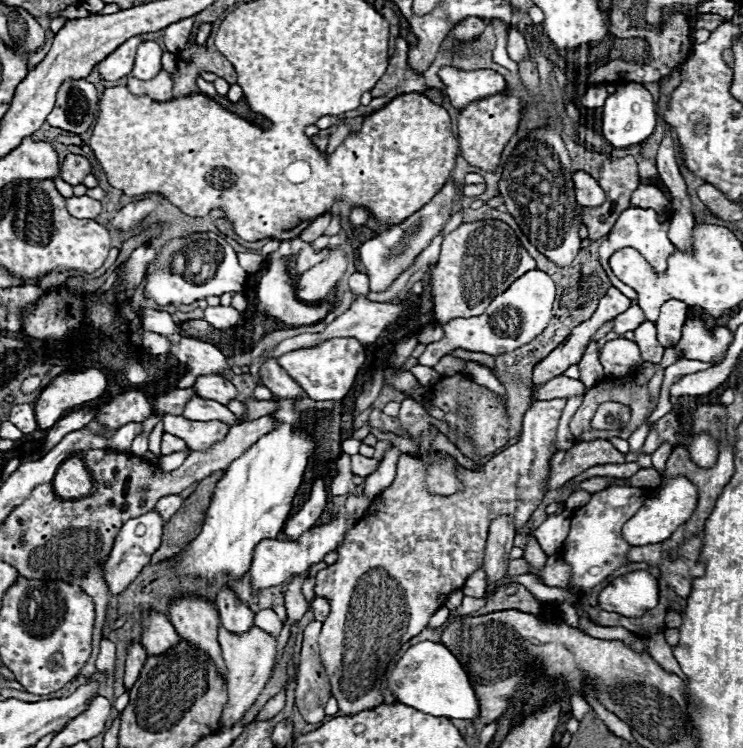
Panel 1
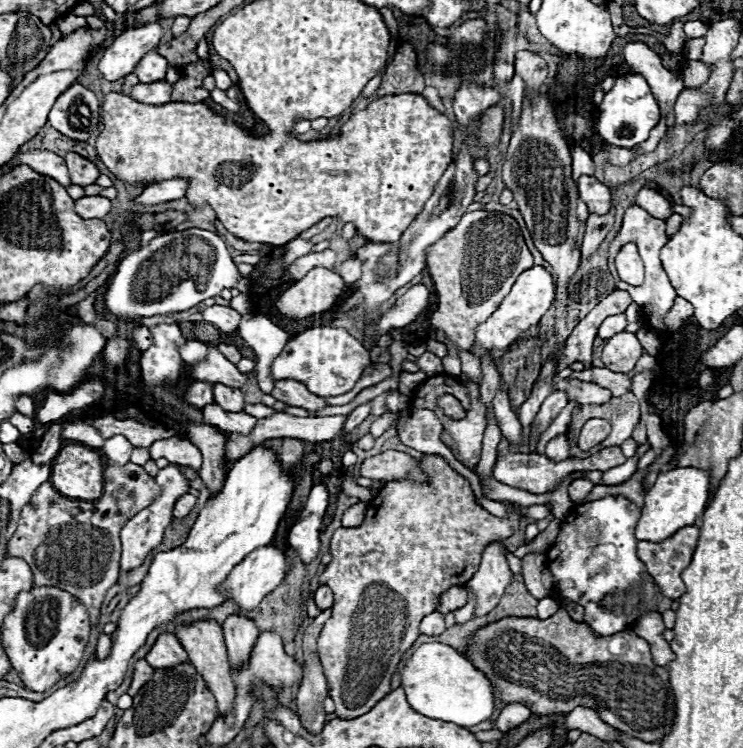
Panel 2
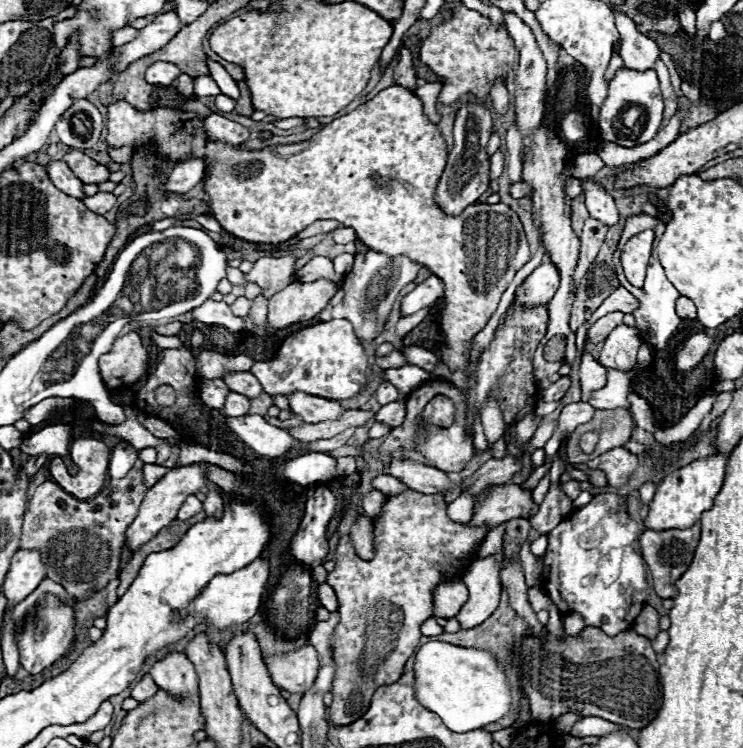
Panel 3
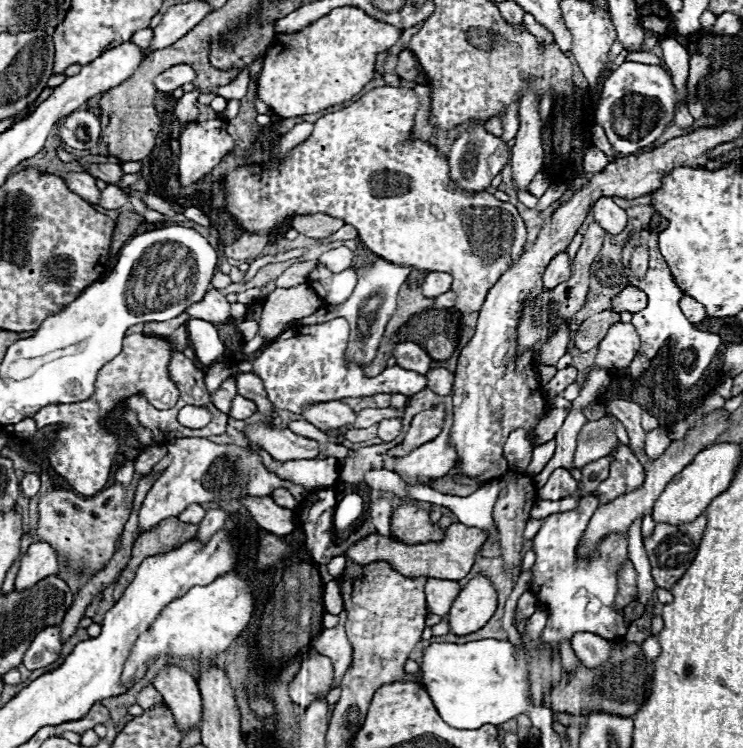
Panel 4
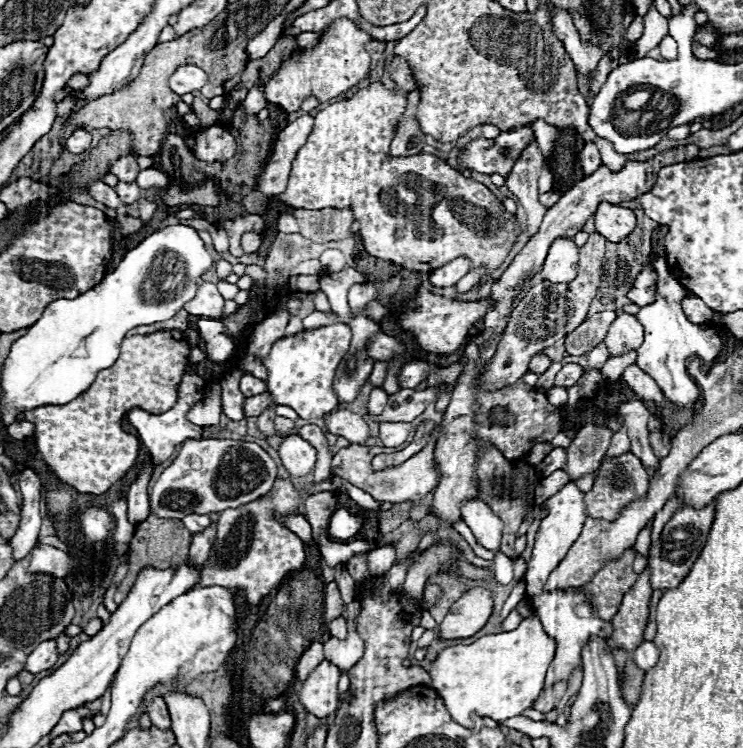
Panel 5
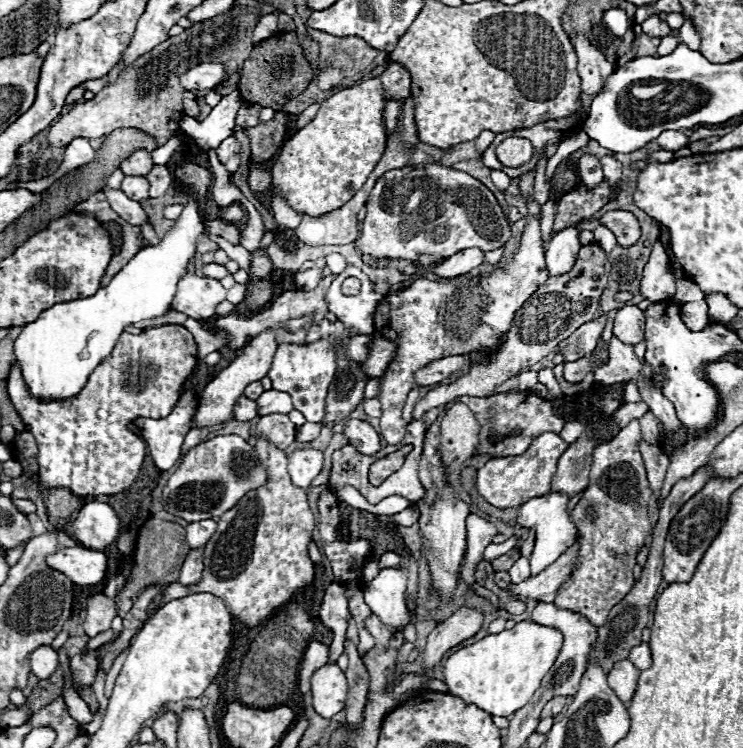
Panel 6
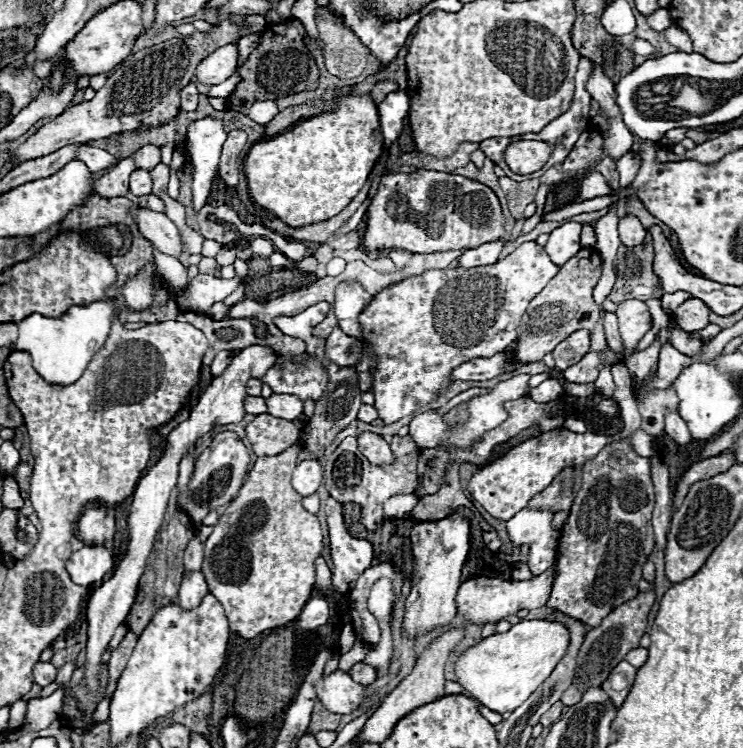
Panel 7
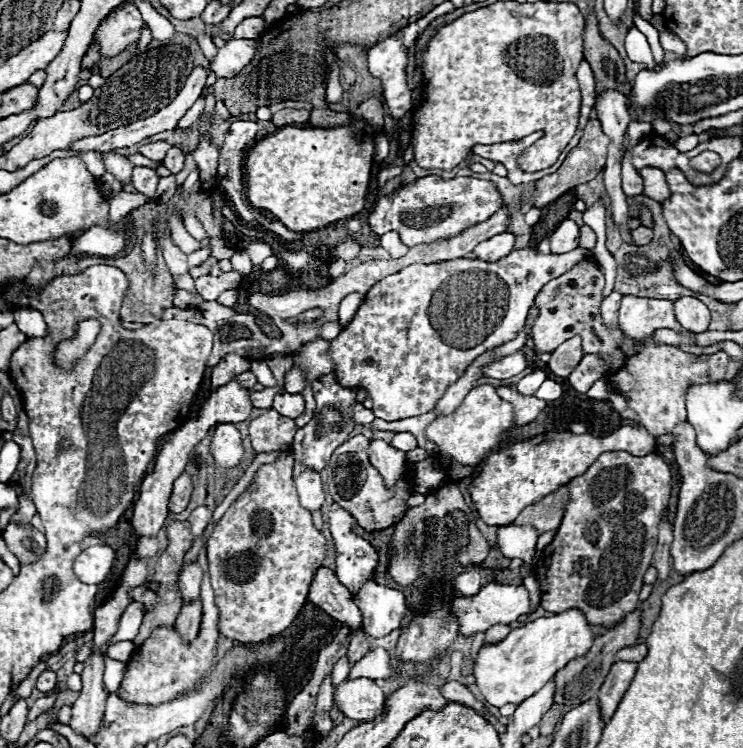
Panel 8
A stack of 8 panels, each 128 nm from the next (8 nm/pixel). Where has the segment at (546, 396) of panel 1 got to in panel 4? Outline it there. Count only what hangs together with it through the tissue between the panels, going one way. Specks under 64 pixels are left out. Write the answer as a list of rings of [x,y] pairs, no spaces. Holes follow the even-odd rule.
[[[614,398],[614,400],[608,402],[606,410],[608,410],[608,414],[616,416],[624,424],[624,428],[626,428],[626,432],[630,436],[630,448],[634,452],[642,452],[644,436],[646,436],[646,432],[640,426],[642,408],[638,404],[634,404],[634,402],[628,402],[628,400],[622,400],[622,398]]]

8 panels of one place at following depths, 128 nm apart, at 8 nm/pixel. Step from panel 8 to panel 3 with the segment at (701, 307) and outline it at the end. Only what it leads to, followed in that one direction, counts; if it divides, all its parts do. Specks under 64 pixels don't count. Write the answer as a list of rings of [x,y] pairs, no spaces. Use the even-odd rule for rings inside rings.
[[[680,296],[676,302],[676,310],[680,314],[680,318],[696,318],[696,306],[694,302],[690,302],[690,298]]]

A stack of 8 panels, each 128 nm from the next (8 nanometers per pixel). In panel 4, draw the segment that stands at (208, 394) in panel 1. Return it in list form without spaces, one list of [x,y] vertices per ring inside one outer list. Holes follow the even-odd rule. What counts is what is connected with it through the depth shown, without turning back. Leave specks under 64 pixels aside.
[[[236,396],[234,402],[232,402],[232,412],[230,416],[236,418],[236,420],[246,420],[248,416],[252,416],[256,412],[256,404],[248,398],[242,398],[242,396]]]

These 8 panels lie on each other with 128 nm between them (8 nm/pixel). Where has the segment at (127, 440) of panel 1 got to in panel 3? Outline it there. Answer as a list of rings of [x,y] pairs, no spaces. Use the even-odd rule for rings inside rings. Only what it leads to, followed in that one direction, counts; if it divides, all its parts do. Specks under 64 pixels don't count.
[[[120,442],[110,458],[110,466],[108,466],[110,478],[124,478],[132,470],[136,458],[138,458],[138,450],[134,450],[128,442]]]

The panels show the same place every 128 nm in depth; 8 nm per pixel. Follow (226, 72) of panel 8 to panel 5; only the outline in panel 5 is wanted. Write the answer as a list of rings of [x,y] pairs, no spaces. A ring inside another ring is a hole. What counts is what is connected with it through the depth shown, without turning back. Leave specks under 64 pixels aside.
[[[186,64],[186,66],[180,66],[168,80],[170,88],[176,92],[176,94],[186,94],[186,92],[196,92],[200,90],[204,84],[208,82],[208,74],[198,68],[198,66],[192,66],[192,64]]]

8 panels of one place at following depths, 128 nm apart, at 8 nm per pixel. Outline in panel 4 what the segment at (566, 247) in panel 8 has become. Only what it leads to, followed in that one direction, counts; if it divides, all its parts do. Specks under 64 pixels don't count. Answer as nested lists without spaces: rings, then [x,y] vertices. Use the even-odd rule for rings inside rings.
[[[566,252],[556,254],[556,256],[550,260],[550,264],[546,266],[546,272],[544,272],[544,276],[542,276],[544,288],[550,290],[550,288],[558,286],[558,284],[564,282],[566,278],[570,278],[570,274],[572,274],[572,260],[570,260],[570,256],[568,256]]]

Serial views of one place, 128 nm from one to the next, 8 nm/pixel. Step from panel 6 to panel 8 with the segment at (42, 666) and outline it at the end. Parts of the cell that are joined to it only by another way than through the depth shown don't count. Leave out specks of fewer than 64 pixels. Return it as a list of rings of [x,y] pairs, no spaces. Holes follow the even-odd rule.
[[[44,670],[44,672],[38,676],[38,684],[36,684],[36,688],[38,688],[40,692],[52,692],[54,686],[56,686],[56,672],[52,672],[52,670]]]

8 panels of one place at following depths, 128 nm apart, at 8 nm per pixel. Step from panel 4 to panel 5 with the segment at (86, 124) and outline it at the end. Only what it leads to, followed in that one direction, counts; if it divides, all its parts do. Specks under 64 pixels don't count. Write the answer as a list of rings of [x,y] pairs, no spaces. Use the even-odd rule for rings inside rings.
[[[78,128],[78,130],[74,130],[72,136],[66,140],[66,150],[68,150],[70,154],[82,154],[82,152],[90,150],[90,142],[92,142],[90,132]]]

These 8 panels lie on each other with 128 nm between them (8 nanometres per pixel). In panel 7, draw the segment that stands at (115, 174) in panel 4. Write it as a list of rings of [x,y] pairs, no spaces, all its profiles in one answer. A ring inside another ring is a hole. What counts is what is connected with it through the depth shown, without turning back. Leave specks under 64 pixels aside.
[[[142,146],[138,152],[132,154],[136,168],[152,170],[156,164],[160,164],[160,146]]]

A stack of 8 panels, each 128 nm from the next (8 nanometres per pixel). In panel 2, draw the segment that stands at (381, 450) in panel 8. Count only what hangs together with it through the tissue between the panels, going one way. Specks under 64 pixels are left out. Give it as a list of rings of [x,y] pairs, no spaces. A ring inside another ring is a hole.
[[[274,382],[274,392],[272,396],[288,406],[296,406],[296,408],[304,408],[308,412],[318,412],[322,408],[328,406],[326,398],[318,398],[316,394],[310,394],[306,390],[306,386],[302,386],[300,382]]]

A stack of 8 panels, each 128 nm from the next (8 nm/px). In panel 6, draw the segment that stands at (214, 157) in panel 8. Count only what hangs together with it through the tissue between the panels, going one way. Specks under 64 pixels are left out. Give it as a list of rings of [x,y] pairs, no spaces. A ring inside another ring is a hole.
[[[232,92],[220,100],[218,106],[212,108],[206,120],[198,122],[190,116],[182,116],[180,130],[190,136],[198,148],[216,150],[224,138],[228,138],[234,132],[236,126],[236,112],[242,106],[242,98],[238,92]],[[192,198],[160,244],[142,248],[106,288],[100,288],[90,298],[54,304],[34,322],[22,326],[22,334],[14,342],[14,354],[30,394],[42,400],[60,400],[78,394],[92,370],[110,356],[126,326],[166,314],[182,274],[188,272],[188,262],[196,256],[196,242],[202,232],[204,224],[198,216],[198,202]]]

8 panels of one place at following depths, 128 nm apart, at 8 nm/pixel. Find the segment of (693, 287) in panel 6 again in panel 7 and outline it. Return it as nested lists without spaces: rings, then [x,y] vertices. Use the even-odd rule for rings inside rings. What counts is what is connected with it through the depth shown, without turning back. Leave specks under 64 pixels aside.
[[[678,290],[678,292],[674,292],[674,294],[664,294],[664,296],[662,296],[662,310],[664,310],[666,314],[672,314],[686,298],[692,298],[692,296],[686,294],[686,292],[682,292],[682,290]]]

